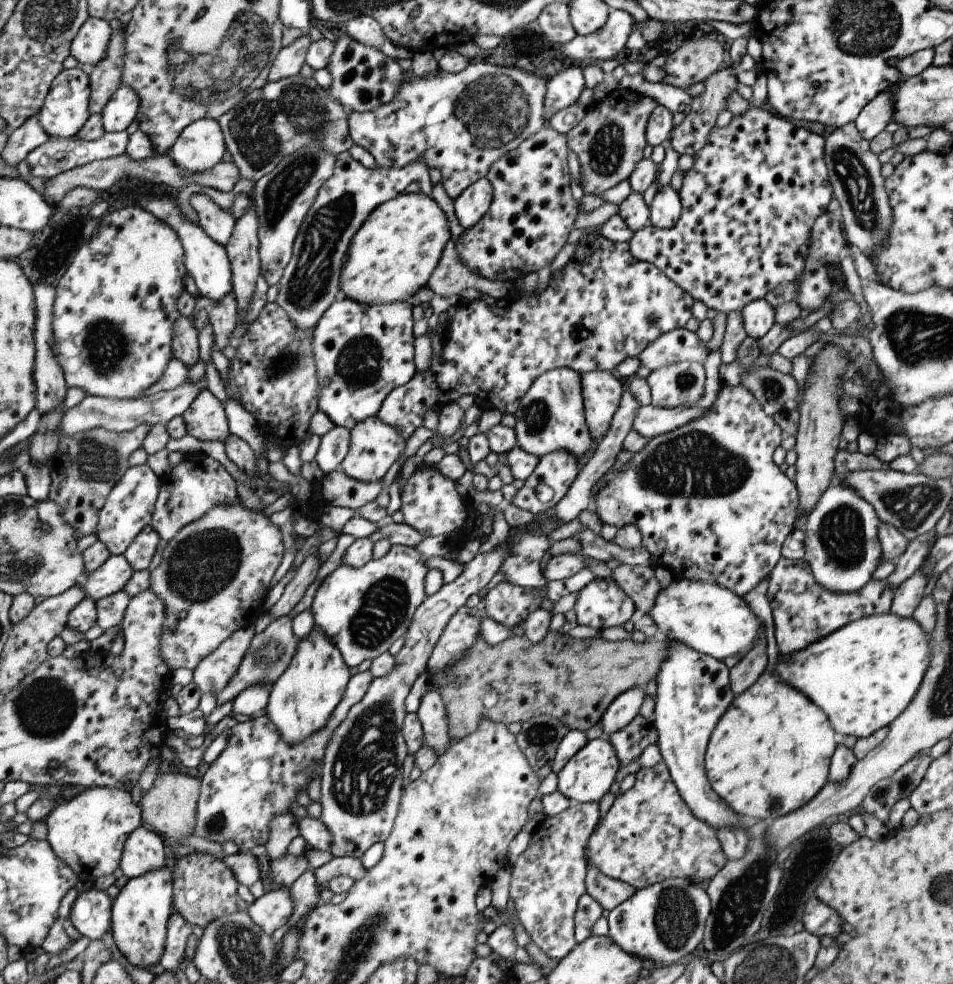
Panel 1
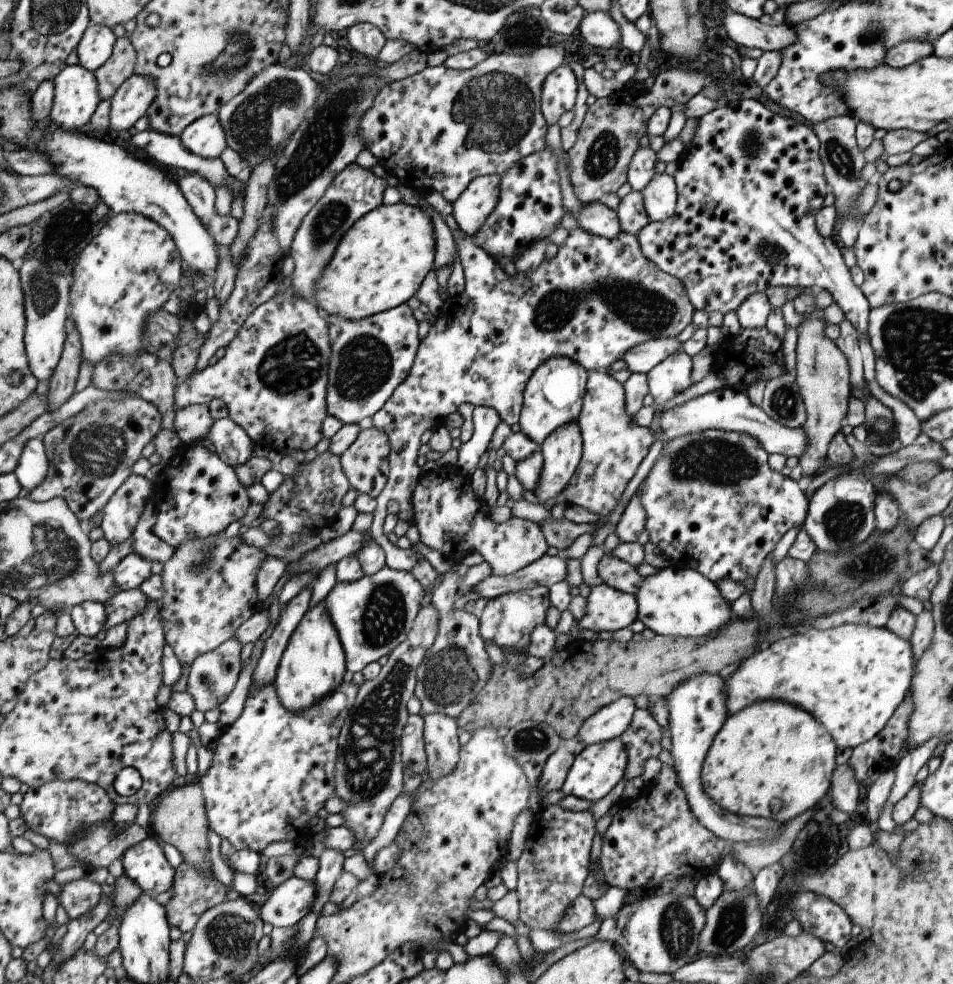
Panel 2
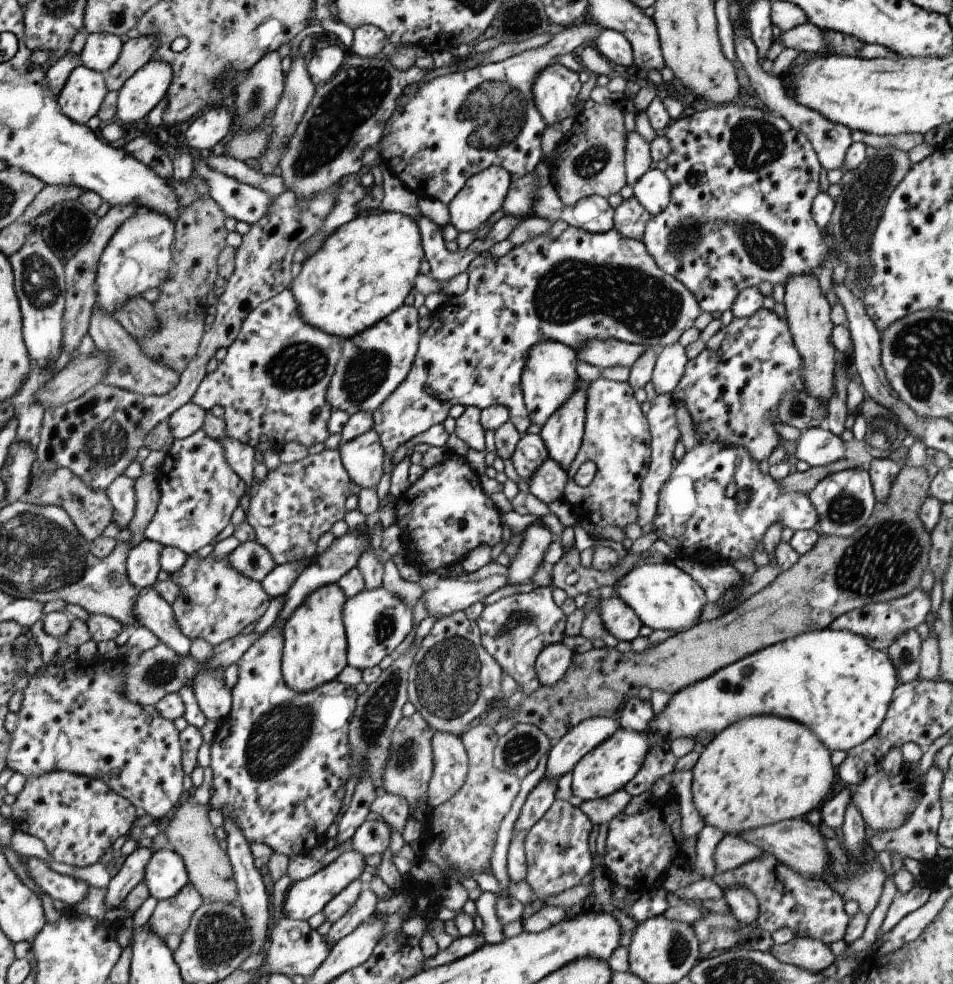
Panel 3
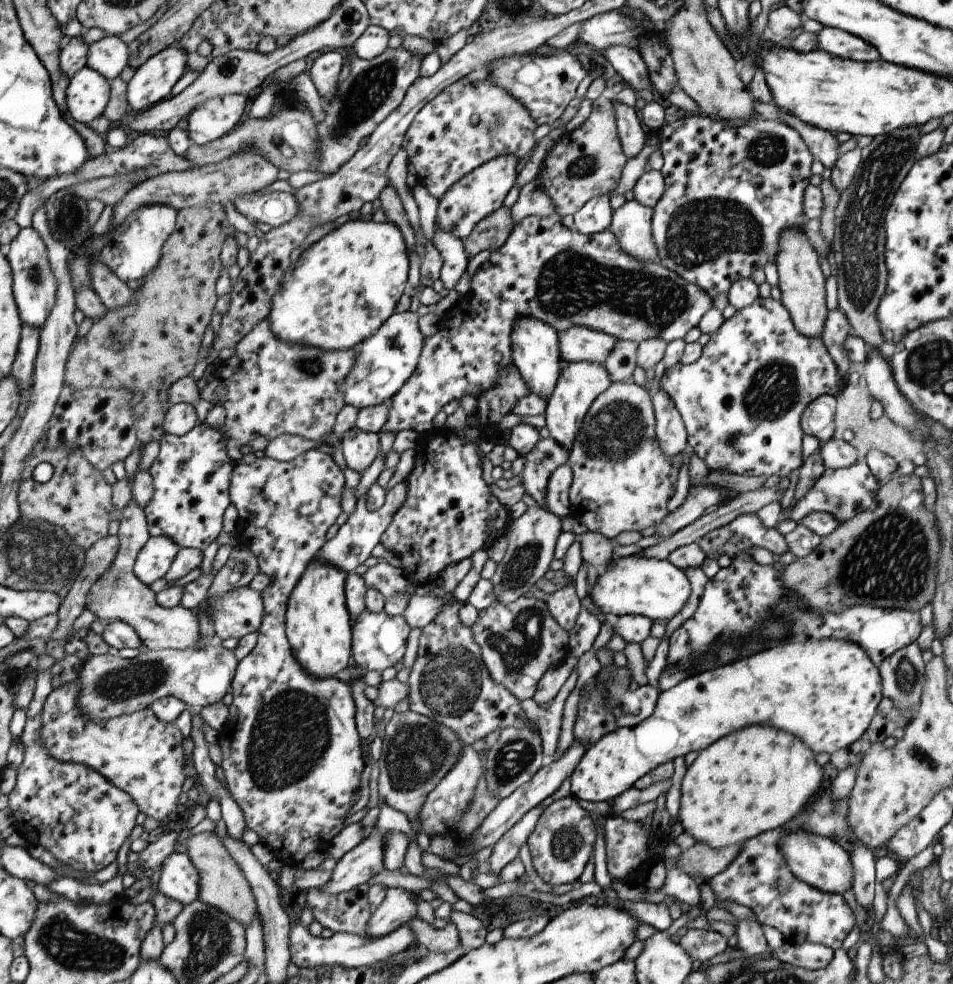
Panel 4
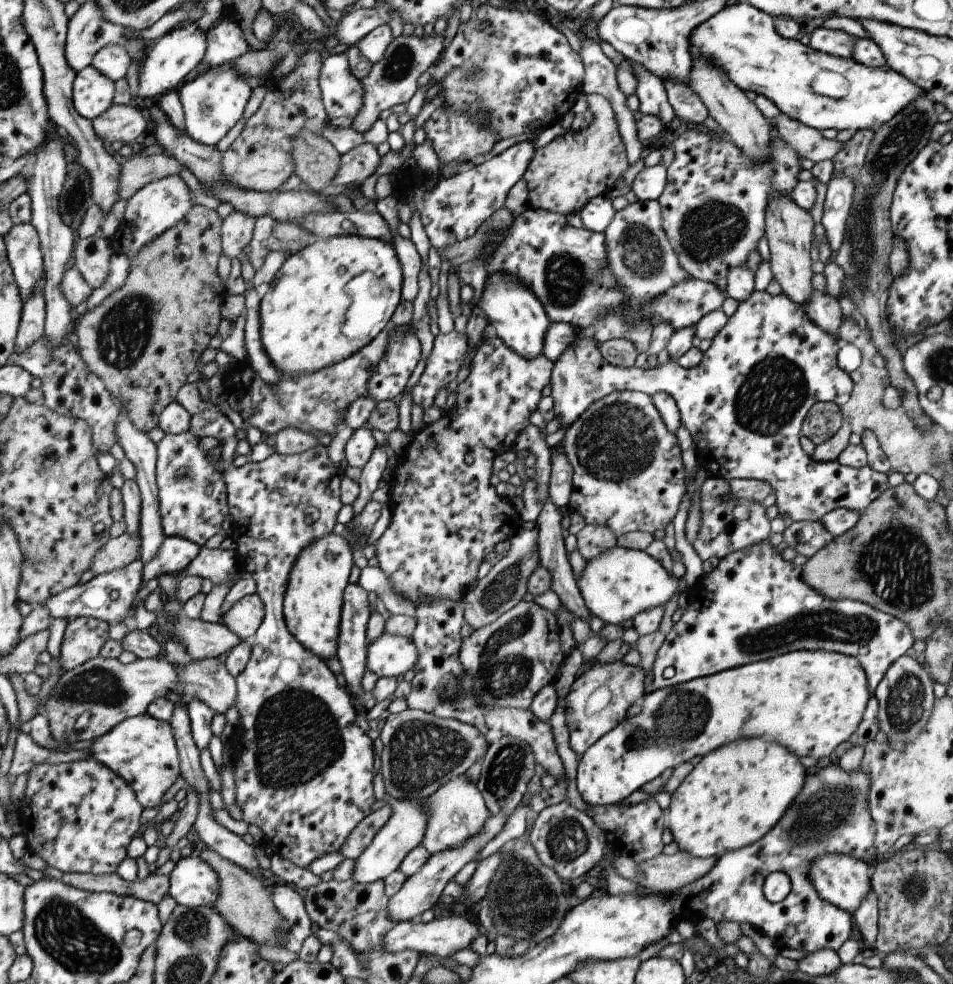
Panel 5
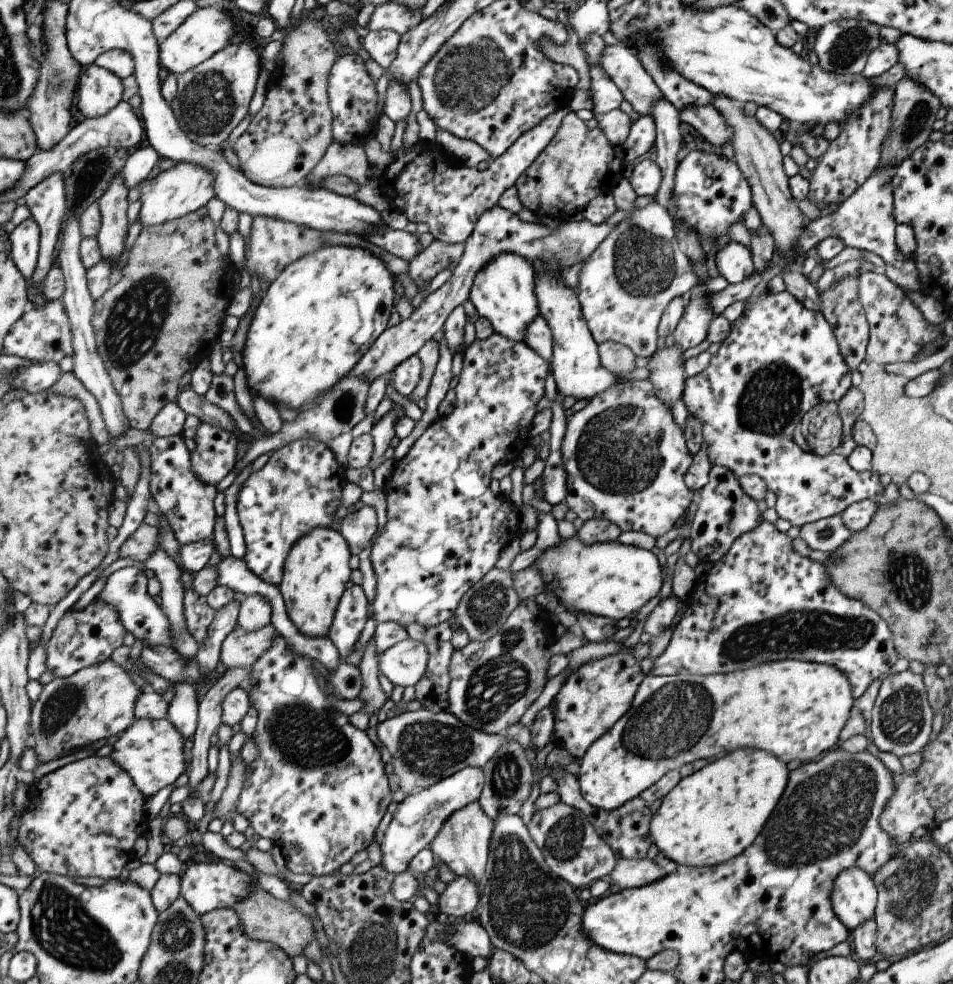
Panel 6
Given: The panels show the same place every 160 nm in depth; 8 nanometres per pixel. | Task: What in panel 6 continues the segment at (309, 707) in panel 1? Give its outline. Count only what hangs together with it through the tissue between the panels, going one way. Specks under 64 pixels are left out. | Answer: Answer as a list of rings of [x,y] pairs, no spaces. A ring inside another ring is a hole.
[[[315,527],[291,545],[277,585],[289,620],[301,635],[323,637],[330,624],[350,572],[348,544],[338,530]]]

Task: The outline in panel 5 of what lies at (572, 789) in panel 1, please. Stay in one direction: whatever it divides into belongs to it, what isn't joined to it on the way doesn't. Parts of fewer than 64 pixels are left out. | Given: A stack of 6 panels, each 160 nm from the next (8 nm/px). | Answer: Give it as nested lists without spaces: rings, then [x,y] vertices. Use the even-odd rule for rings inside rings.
[[[822,650],[793,651],[678,685],[654,688],[642,696],[638,713],[625,716],[581,755],[574,783],[587,805],[616,805],[664,770],[747,736],[767,738],[767,742],[781,744],[795,756],[825,758],[854,733],[870,696],[864,670],[854,658]]]

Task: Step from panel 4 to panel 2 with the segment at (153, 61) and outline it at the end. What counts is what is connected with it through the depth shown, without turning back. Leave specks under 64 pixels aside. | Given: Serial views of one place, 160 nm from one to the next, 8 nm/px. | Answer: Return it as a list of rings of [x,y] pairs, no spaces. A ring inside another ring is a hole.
[[[134,72],[126,78],[110,98],[108,129],[116,132],[131,129],[146,114],[152,98],[155,98],[155,91],[151,77]]]

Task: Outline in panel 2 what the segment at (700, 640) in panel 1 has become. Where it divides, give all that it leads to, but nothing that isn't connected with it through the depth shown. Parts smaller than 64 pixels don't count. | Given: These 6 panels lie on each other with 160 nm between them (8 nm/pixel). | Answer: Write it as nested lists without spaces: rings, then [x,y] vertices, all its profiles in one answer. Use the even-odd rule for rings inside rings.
[[[667,566],[665,568],[656,570],[653,574],[641,577],[638,587],[633,594],[634,599],[636,600],[636,618],[644,624],[645,629],[652,630],[656,635],[668,636],[668,637],[702,637],[707,633],[718,633],[719,629],[722,629],[733,617],[733,613],[730,610],[730,606],[725,605],[725,600],[721,596],[720,592],[717,590],[717,587],[710,581],[705,578],[701,573],[698,573],[696,570],[689,568],[673,568]]]

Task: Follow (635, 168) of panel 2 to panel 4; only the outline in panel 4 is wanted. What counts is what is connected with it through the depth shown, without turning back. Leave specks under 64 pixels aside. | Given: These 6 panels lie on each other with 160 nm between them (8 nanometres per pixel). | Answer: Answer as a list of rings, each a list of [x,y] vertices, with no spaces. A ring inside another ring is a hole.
[[[613,101],[614,121],[620,147],[626,158],[633,158],[645,145],[645,135],[633,107]]]

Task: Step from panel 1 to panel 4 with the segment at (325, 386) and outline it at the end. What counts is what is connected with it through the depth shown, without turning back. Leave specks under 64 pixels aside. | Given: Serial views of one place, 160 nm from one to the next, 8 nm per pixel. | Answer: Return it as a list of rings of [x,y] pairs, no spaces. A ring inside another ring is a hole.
[[[410,311],[393,312],[371,336],[356,346],[355,360],[340,386],[345,405],[353,405],[359,410],[387,403],[405,384],[415,370],[424,341],[417,329],[417,318]]]

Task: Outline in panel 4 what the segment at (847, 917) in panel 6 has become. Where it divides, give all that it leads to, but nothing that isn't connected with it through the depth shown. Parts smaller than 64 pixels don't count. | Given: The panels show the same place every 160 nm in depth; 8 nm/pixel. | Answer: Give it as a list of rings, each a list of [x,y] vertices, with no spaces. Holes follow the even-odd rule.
[[[801,829],[784,835],[778,842],[778,849],[790,871],[805,884],[817,890],[841,896],[852,885],[852,864],[850,854],[832,839],[806,833]]]

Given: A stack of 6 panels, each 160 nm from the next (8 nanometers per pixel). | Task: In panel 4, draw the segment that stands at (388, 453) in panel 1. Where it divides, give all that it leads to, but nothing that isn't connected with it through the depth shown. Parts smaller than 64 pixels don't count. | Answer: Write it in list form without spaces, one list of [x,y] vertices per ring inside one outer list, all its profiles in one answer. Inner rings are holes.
[[[353,426],[342,434],[340,440],[342,457],[346,468],[360,474],[365,470],[379,451],[379,436],[374,432],[365,432]]]

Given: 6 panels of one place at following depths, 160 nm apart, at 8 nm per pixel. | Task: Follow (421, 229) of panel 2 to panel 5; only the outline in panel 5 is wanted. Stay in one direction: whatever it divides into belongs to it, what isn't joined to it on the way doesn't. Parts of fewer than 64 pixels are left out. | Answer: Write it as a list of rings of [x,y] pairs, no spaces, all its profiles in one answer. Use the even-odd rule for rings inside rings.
[[[339,235],[299,248],[290,255],[275,272],[267,284],[268,289],[260,294],[258,307],[258,323],[260,342],[263,352],[270,364],[278,373],[290,377],[308,375],[329,365],[338,363],[363,348],[378,336],[390,324],[391,314],[395,306],[401,302],[402,268],[391,243],[379,239],[368,239],[357,235]],[[351,278],[363,278],[363,332],[353,328],[353,332],[345,334],[345,314],[351,306],[351,296],[345,292],[345,284]]]

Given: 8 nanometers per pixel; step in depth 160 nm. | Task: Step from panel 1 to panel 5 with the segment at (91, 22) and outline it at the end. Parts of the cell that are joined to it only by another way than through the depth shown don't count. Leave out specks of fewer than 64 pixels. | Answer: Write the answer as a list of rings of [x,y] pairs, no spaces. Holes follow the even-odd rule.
[[[108,44],[101,47],[90,62],[98,71],[106,75],[113,82],[119,81],[129,72],[132,60],[125,48],[117,44]]]

